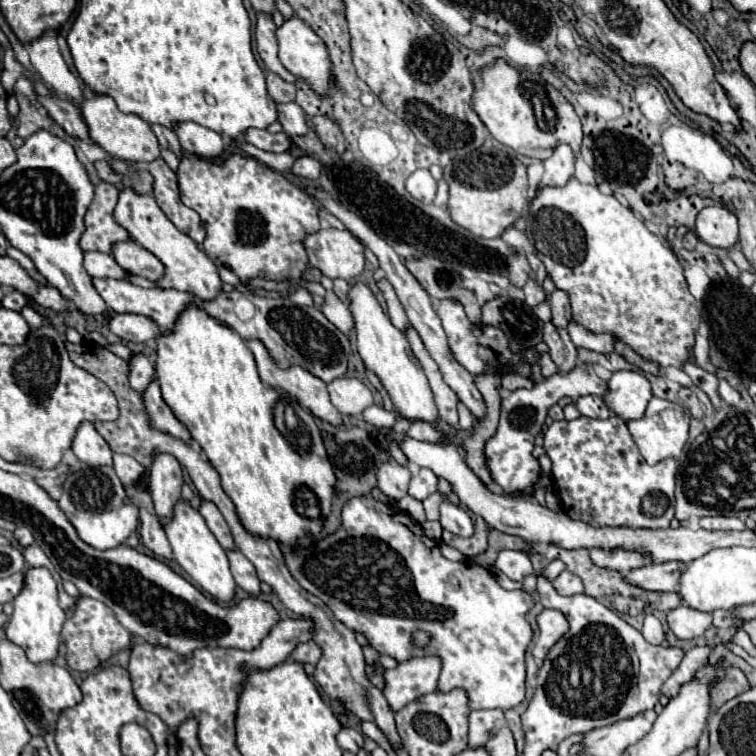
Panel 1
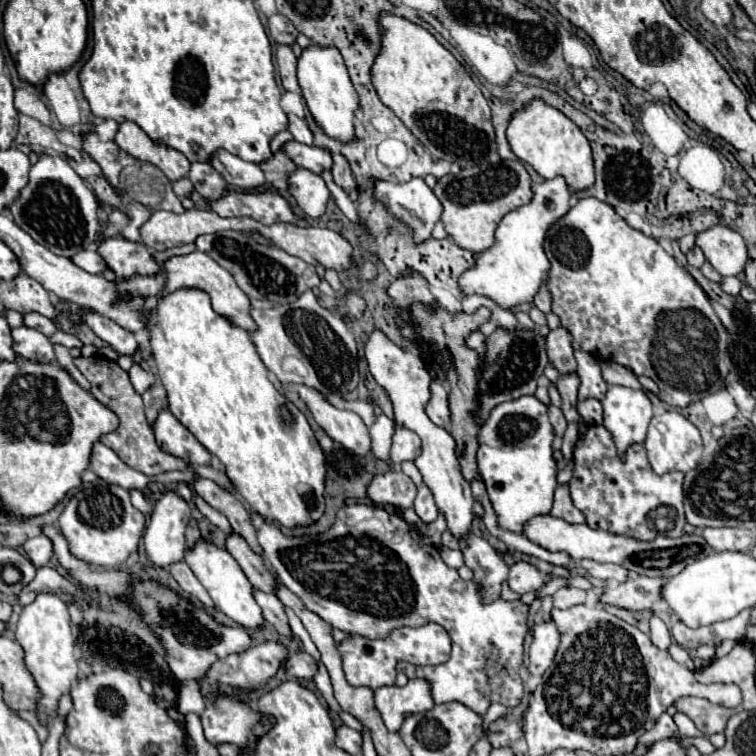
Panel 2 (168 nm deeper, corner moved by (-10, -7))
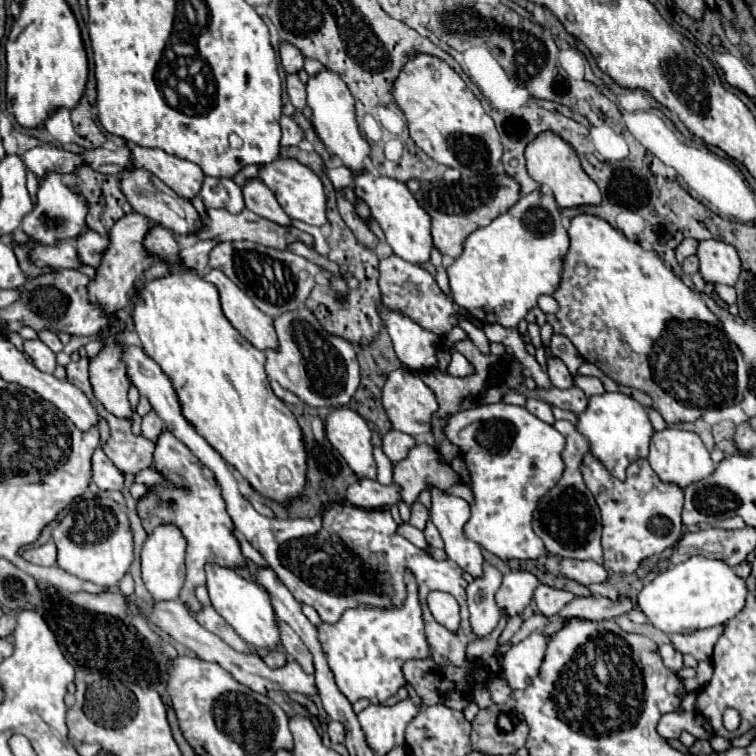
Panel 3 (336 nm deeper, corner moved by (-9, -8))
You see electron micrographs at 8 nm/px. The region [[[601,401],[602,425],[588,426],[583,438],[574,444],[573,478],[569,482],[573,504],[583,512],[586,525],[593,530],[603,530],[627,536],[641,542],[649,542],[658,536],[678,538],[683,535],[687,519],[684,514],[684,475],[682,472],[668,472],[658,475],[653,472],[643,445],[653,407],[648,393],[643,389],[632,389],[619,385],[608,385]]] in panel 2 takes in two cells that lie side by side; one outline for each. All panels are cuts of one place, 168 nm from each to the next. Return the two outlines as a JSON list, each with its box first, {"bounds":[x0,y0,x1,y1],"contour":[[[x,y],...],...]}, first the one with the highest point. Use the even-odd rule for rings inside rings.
[{"bounds":[601,385,653,459],"contour":[[[608,385],[607,393],[601,401],[603,408],[602,425],[611,434],[617,450],[619,459],[626,459],[626,451],[633,444],[643,444],[647,435],[647,430],[653,407],[648,393],[643,389],[632,389],[619,385]]]},{"bounds":[569,425,687,542],"contour":[[[603,425],[588,426],[583,438],[574,444],[573,478],[569,482],[573,504],[583,512],[586,525],[649,542],[658,536],[678,538],[683,535],[687,519],[684,514],[684,475],[653,472],[643,444],[633,444],[626,459],[619,459],[611,434]]]}]

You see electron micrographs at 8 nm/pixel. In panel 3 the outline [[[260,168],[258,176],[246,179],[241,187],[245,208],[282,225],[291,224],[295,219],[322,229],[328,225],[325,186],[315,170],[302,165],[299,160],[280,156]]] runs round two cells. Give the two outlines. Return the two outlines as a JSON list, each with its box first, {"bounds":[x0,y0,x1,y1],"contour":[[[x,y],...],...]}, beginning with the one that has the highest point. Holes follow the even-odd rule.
[{"bounds":[257,156,328,229],"contour":[[[280,156],[272,163],[263,165],[260,168],[257,177],[274,193],[278,204],[291,217],[291,220],[298,219],[298,221],[304,221],[308,225],[315,225],[322,229],[328,225],[327,198],[324,194],[325,186],[315,170],[302,165],[299,160],[284,159]]]},{"bounds":[241,177,291,224],"contour":[[[259,177],[246,179],[246,183],[241,188],[245,208],[260,215],[263,219],[274,221],[274,223],[291,224],[291,217],[283,211],[274,193],[266,187],[266,184]]]}]

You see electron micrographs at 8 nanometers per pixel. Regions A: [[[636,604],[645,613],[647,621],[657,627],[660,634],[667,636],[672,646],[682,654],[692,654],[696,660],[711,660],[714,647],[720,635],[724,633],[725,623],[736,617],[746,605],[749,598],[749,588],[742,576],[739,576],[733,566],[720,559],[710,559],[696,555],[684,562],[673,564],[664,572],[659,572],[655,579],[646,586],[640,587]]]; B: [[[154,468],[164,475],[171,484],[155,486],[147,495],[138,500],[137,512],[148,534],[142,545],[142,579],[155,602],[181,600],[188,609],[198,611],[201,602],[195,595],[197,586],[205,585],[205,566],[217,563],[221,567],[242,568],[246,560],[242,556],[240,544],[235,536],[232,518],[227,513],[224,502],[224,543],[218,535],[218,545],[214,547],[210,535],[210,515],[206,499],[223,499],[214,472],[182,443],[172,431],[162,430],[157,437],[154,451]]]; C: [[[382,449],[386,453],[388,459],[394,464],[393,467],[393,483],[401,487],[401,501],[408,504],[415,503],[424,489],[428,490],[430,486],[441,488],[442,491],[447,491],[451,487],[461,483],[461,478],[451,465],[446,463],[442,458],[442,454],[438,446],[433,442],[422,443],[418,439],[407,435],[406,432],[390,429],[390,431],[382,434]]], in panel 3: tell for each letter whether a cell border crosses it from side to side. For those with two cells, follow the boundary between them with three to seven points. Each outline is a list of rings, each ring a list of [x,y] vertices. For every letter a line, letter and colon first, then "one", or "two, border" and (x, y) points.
A: two, border (724, 624), (714, 624), (691, 632), (674, 632), (667, 636)
B: two, border (148, 534), (160, 522), (172, 522), (185, 539), (186, 573), (178, 594), (179, 599)
C: two, border (419, 442), (404, 458), (394, 464)

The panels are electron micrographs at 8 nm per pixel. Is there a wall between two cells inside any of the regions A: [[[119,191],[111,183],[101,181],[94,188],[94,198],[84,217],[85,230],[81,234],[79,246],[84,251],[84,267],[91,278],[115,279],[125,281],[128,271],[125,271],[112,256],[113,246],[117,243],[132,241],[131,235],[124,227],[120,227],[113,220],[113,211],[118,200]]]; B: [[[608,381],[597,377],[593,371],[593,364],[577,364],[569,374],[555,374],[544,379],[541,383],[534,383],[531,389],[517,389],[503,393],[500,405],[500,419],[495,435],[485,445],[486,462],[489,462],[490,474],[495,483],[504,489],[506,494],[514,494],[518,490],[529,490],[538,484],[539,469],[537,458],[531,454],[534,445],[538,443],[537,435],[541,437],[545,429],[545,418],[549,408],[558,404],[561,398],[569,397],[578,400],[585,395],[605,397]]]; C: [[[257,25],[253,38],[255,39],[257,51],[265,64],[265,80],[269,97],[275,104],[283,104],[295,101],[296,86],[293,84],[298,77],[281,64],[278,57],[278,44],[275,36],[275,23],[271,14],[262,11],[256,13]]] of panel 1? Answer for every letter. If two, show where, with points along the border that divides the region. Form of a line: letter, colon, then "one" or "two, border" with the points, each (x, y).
A: two, border (84, 253), (98, 250), (111, 254)
B: one
C: two, border (266, 70), (272, 70), (284, 80), (292, 83)

